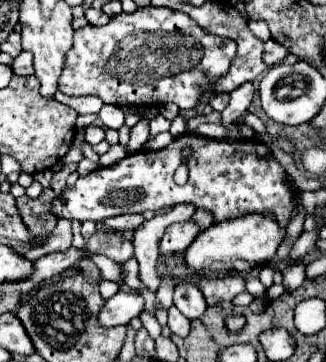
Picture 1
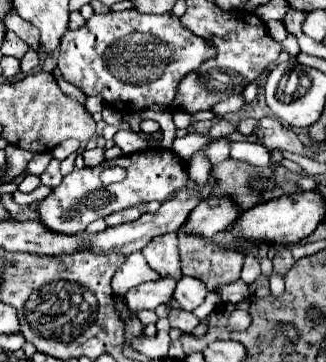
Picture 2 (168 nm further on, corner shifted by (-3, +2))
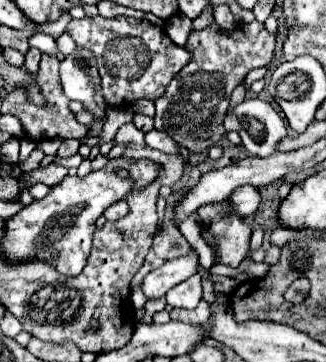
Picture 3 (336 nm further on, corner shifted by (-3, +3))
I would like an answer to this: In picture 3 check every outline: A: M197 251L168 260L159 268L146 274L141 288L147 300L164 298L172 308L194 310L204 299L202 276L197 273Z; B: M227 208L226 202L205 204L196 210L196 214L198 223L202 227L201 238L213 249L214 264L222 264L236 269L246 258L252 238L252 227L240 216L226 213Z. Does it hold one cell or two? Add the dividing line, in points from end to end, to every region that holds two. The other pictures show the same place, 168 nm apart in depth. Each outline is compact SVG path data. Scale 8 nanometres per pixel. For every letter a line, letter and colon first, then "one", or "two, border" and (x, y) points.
A: two, border (196, 273), (177, 283), (164, 297)
B: one

